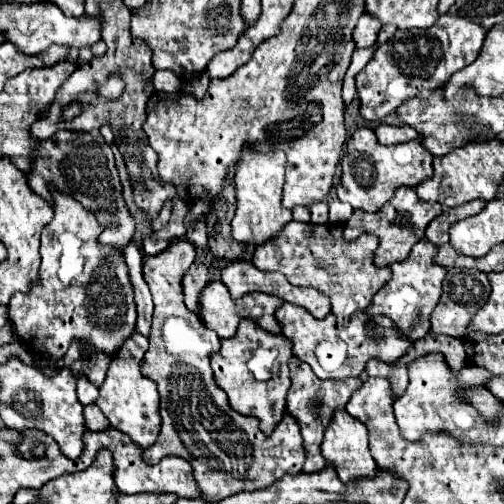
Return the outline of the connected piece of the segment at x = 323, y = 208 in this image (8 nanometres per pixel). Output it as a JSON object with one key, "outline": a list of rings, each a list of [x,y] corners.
{"outline":[[[325,201],[311,205],[311,221],[313,223],[327,223],[327,217],[329,217],[329,207]]]}

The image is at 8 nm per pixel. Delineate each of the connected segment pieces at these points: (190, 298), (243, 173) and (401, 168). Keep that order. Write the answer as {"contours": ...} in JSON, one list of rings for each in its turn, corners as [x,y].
{"contours":[[[[193,263],[189,271],[183,275],[181,285],[183,285],[183,295],[185,295],[185,305],[197,313],[199,311],[199,293],[203,287],[209,283],[209,269],[203,263]]],[[[243,147],[239,163],[235,165],[235,189],[237,211],[231,221],[233,237],[245,243],[265,243],[291,221],[291,209],[281,205],[281,191],[285,183],[285,153],[275,149],[271,153],[259,153],[251,147]]],[[[357,129],[345,147],[341,157],[341,181],[335,187],[337,197],[343,203],[349,203],[355,209],[363,211],[379,211],[383,203],[387,203],[395,189],[401,185],[417,187],[417,183],[429,179],[433,175],[433,155],[421,145],[421,141],[407,141],[399,145],[381,145],[373,129]]]]}

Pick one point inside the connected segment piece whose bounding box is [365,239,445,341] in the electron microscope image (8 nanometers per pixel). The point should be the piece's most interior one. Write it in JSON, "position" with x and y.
{"position":[408,299]}

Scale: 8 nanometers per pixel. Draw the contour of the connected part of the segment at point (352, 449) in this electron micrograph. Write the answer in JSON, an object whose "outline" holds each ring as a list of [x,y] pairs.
{"outline":[[[346,410],[336,411],[331,427],[325,431],[321,451],[325,461],[335,465],[343,483],[375,475],[377,471],[377,463],[369,453],[367,427],[347,415]]]}

